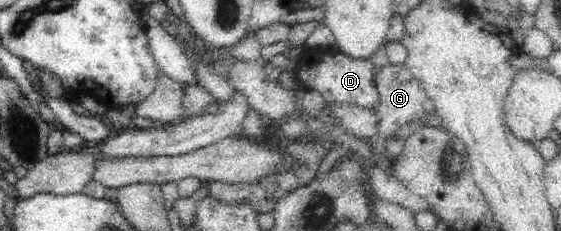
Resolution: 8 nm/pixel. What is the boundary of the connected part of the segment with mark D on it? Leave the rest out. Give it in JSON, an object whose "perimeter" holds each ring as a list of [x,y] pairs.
{"perimeter":[[[343,54],[331,55],[331,59],[319,59],[317,63],[309,65],[305,75],[301,73],[301,81],[319,91],[325,101],[337,101],[337,104],[347,102],[363,108],[373,108],[379,101],[376,88],[371,85],[371,71],[370,61],[357,61]]]}

